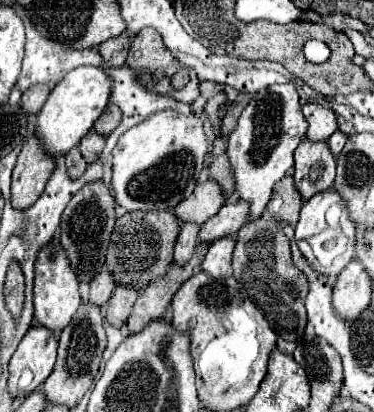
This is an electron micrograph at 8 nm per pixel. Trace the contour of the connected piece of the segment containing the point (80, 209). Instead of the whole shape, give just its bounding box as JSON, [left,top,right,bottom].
[59,180,117,282]

